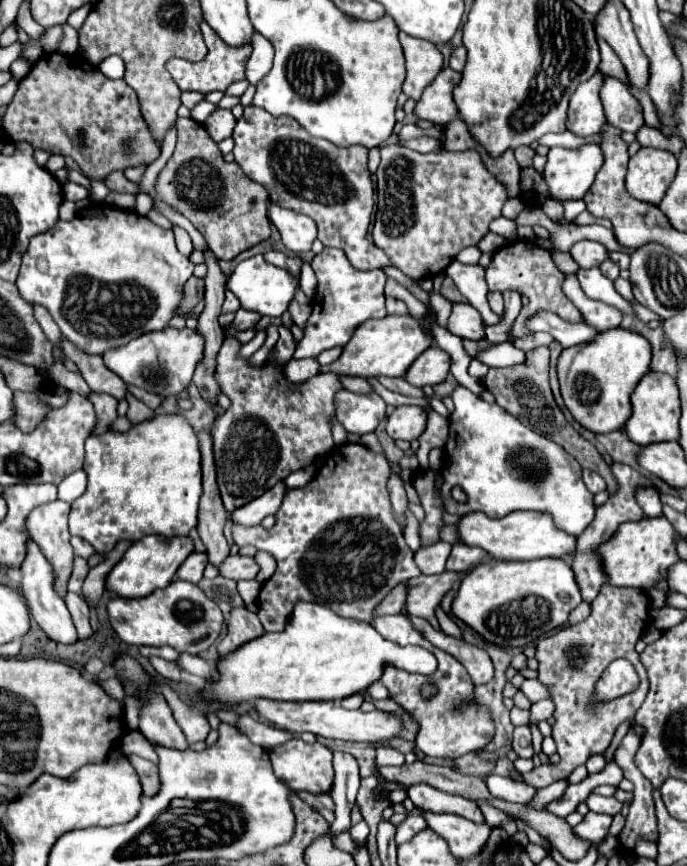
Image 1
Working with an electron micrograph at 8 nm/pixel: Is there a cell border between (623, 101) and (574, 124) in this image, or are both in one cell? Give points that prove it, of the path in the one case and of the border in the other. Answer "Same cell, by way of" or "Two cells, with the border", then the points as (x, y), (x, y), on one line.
Two cells, with the border (607, 76), (606, 80), (604, 81), (604, 85), (602, 85), (602, 88), (600, 89), (602, 113), (606, 114), (607, 122)

